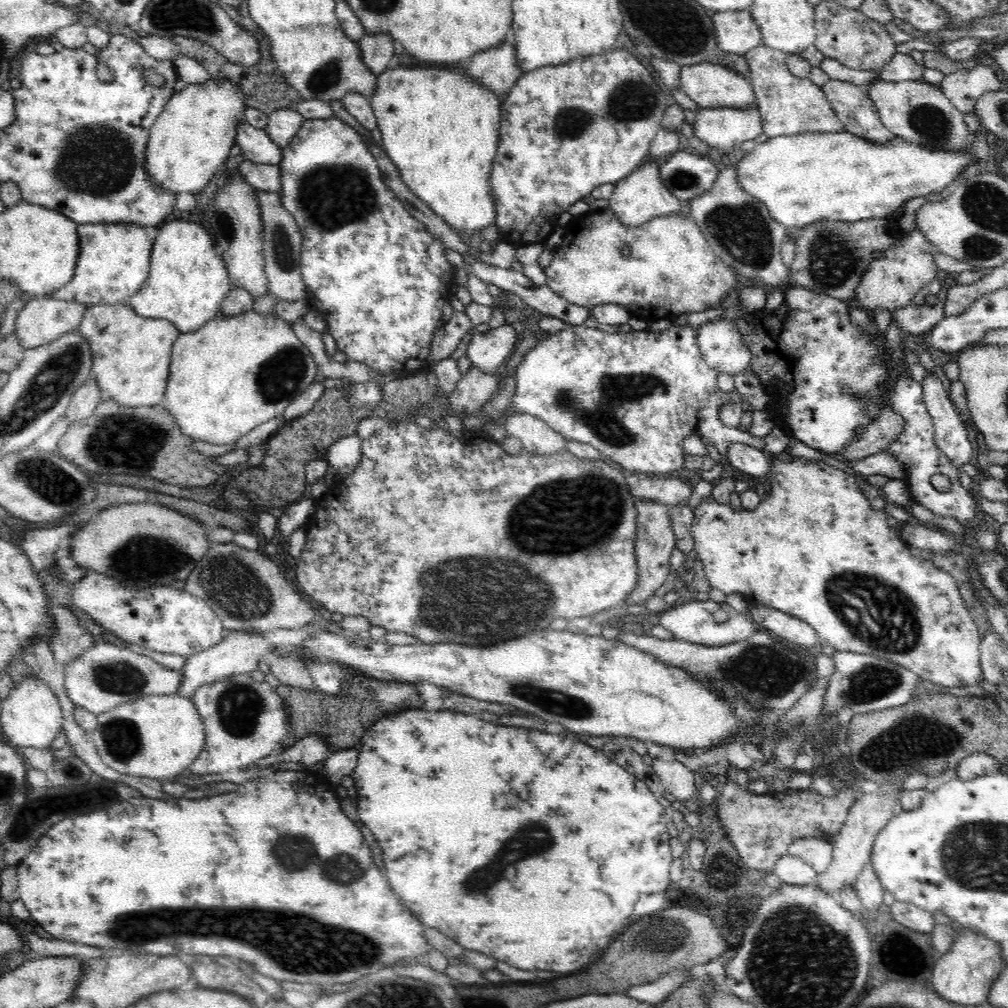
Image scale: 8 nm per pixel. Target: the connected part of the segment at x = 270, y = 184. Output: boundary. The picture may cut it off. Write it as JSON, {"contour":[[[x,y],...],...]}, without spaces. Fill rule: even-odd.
{"contour":[[[244,159],[239,163],[241,178],[254,188],[262,191],[282,192],[281,167],[272,163],[257,163]]]}

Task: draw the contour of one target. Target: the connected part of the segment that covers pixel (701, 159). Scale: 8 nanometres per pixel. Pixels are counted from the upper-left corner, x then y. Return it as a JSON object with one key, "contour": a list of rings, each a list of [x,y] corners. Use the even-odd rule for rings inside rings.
{"contour":[[[688,150],[674,153],[659,169],[662,184],[680,200],[687,201],[710,190],[719,173],[710,159]]]}

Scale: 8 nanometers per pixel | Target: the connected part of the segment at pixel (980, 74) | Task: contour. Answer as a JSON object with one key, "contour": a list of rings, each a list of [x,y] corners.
{"contour":[[[976,64],[973,68],[945,75],[940,88],[960,112],[972,114],[978,98],[986,95],[986,92],[1001,90],[1002,85],[993,69]]]}

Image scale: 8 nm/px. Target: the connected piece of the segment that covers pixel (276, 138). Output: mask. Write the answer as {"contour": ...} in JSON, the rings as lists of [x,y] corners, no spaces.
{"contour":[[[294,108],[278,109],[268,115],[265,131],[274,144],[280,147],[289,145],[294,135],[300,130],[305,118]]]}

